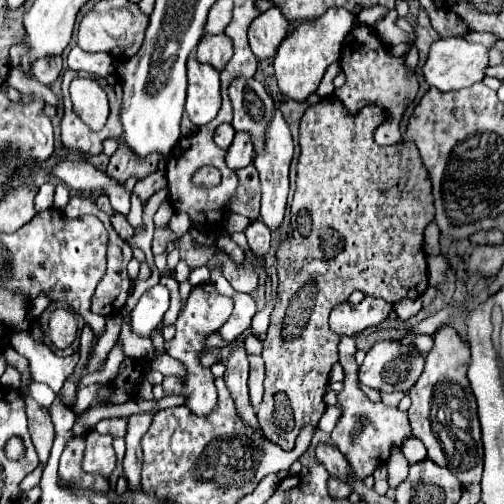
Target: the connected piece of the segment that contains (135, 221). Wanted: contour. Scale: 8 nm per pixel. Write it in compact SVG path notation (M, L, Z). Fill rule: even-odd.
M132 194L132 208L128 212L128 218L130 218L134 228L142 226L142 200L136 194Z

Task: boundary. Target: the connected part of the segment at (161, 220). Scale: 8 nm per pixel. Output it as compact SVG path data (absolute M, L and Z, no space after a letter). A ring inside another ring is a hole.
M164 202L164 204L158 208L158 212L154 214L154 224L156 224L156 228L160 228L160 226L168 224L168 220L170 220L170 216L172 216L172 214L174 214L172 204L170 204L170 202Z

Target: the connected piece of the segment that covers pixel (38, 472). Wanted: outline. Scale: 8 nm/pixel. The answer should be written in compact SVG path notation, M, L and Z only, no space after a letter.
M39 464L32 473L28 474L28 476L24 478L24 480L19 485L21 493L27 492L31 490L34 486L37 486L39 484L43 469L44 466L42 466L42 464Z

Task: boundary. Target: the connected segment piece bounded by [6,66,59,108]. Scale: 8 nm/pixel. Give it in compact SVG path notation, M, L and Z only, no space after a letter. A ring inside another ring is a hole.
M11 67L7 80L10 87L28 95L40 95L48 104L57 108L59 101L57 96L48 86L40 84L35 78L25 75L19 67Z

